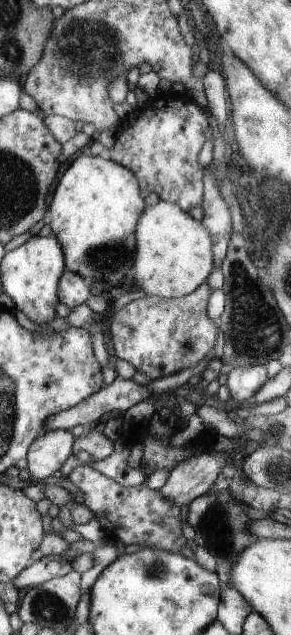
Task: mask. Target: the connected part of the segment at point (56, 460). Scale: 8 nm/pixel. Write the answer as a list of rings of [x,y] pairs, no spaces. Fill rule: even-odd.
[[[65,429],[50,430],[38,436],[37,441],[29,447],[28,471],[30,471],[30,477],[34,477],[39,483],[51,481],[52,473],[56,473],[62,467],[62,463],[72,455],[72,445],[75,441],[70,430]]]

